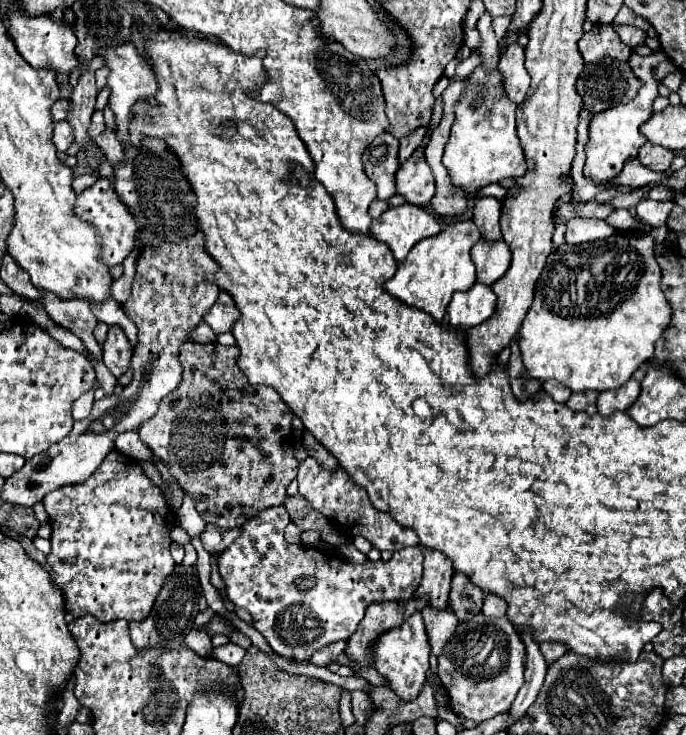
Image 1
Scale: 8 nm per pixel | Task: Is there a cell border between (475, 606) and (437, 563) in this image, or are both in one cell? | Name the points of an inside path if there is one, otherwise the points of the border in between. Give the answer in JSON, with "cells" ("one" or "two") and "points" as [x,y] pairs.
{"cells":"two","points":[[449,606],[449,596],[452,588],[452,579],[454,576],[454,571]]}

